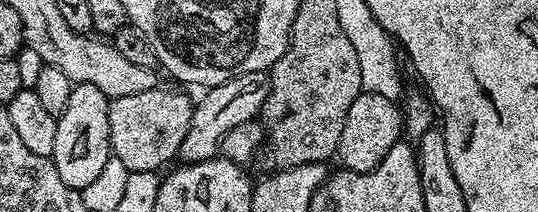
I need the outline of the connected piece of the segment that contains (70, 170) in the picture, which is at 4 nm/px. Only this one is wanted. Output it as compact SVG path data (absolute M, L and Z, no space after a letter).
M77 82L70 92L70 104L66 104L66 112L62 112L56 119L58 132L54 135L51 160L58 168L58 176L62 176L70 188L84 190L86 184L100 175L111 155L109 101L107 96L98 92L98 88L94 88L94 84Z

